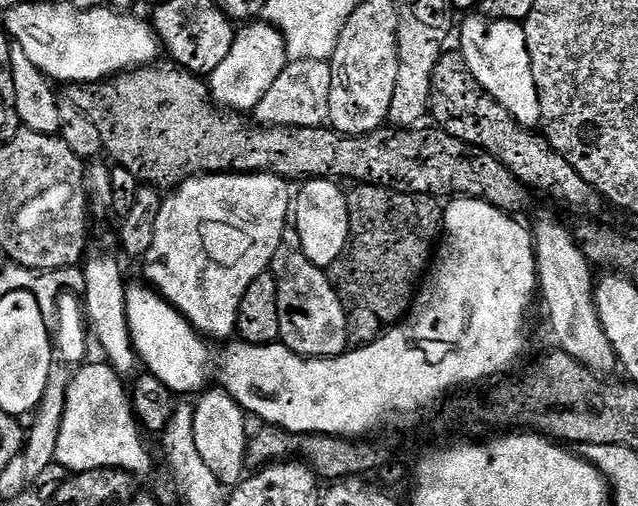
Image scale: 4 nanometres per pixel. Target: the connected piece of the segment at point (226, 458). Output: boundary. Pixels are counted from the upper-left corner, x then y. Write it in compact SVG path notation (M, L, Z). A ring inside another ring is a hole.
M208 390L199 397L193 414L194 441L202 461L214 472L224 486L235 486L245 479L248 463L246 415L240 403L223 390Z

